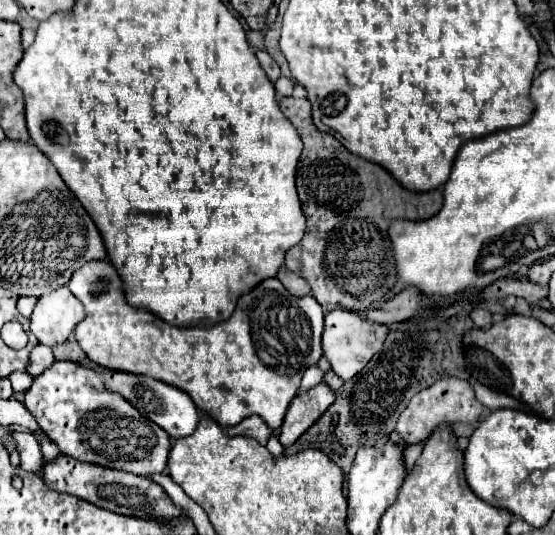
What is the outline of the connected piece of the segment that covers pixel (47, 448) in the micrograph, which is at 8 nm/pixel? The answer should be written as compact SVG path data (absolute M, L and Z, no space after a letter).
M33 431L33 435L37 437L37 441L39 441L39 445L41 445L41 453L43 453L45 459L51 459L51 457L59 455L59 449L57 449L41 431Z

